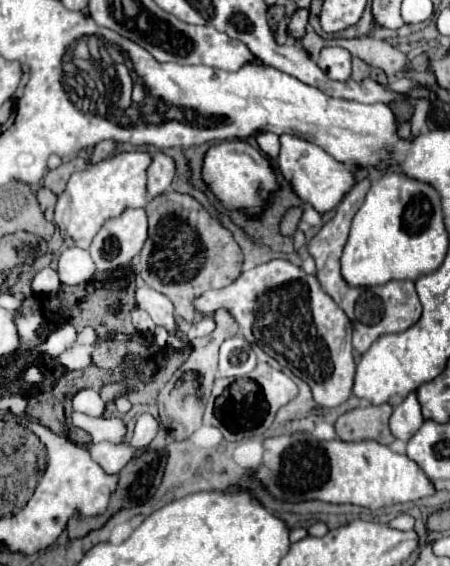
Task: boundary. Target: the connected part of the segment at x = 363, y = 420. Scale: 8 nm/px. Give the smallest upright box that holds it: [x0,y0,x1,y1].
[336,405,394,445]

